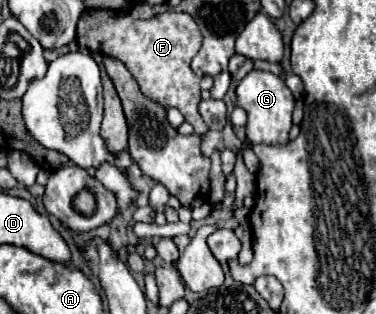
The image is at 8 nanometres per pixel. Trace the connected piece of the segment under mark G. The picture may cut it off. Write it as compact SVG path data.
M252 70L244 76L244 80L236 88L238 106L248 112L246 122L246 136L252 144L282 144L288 142L288 132L292 128L292 110L294 110L294 96L284 84L284 80L272 72Z

